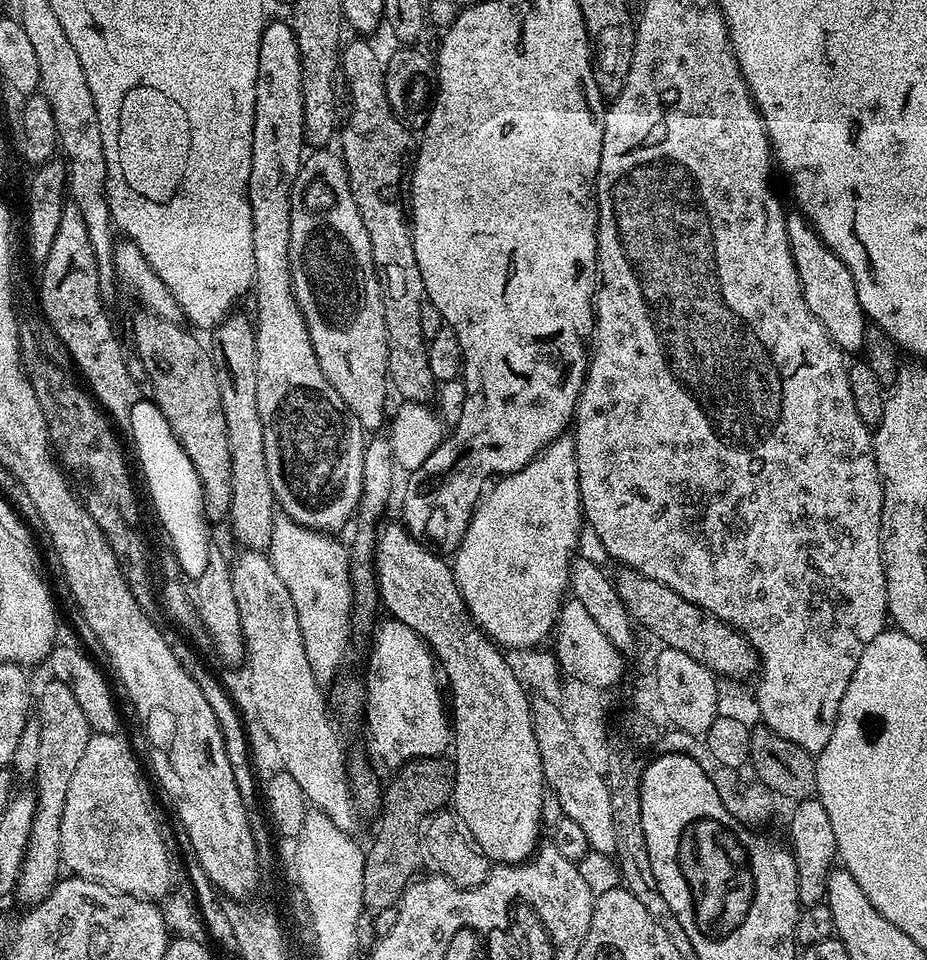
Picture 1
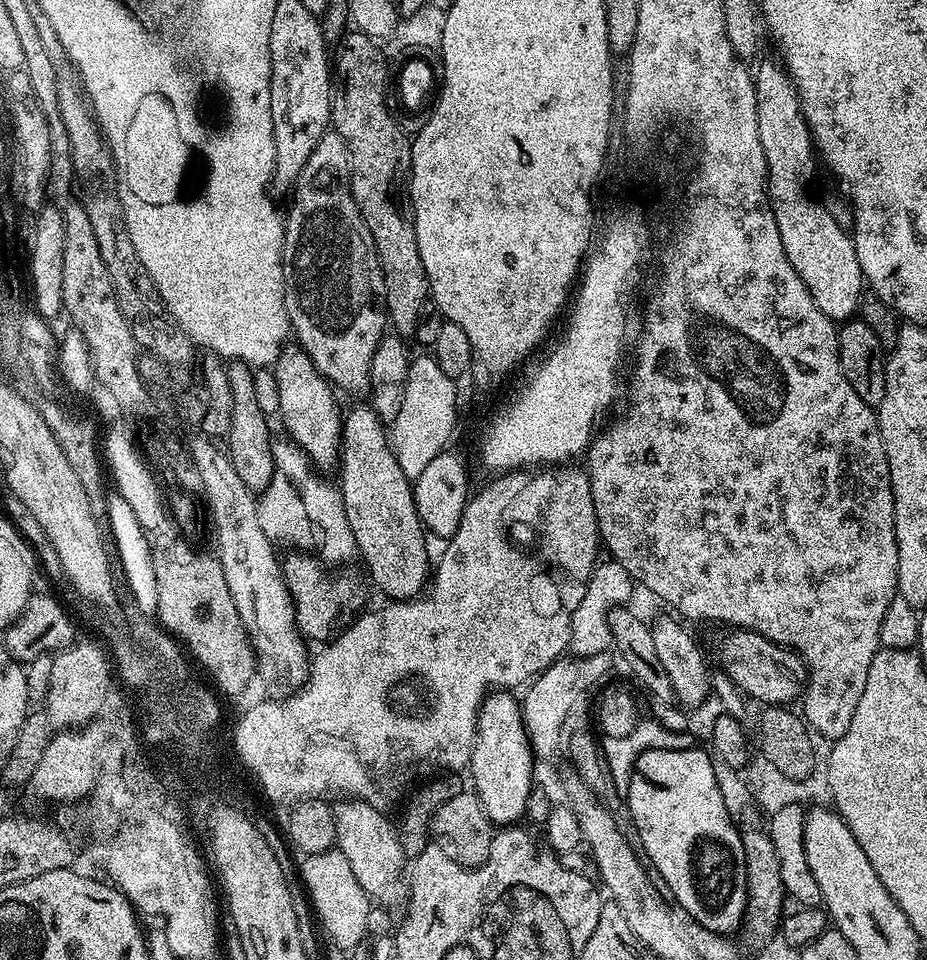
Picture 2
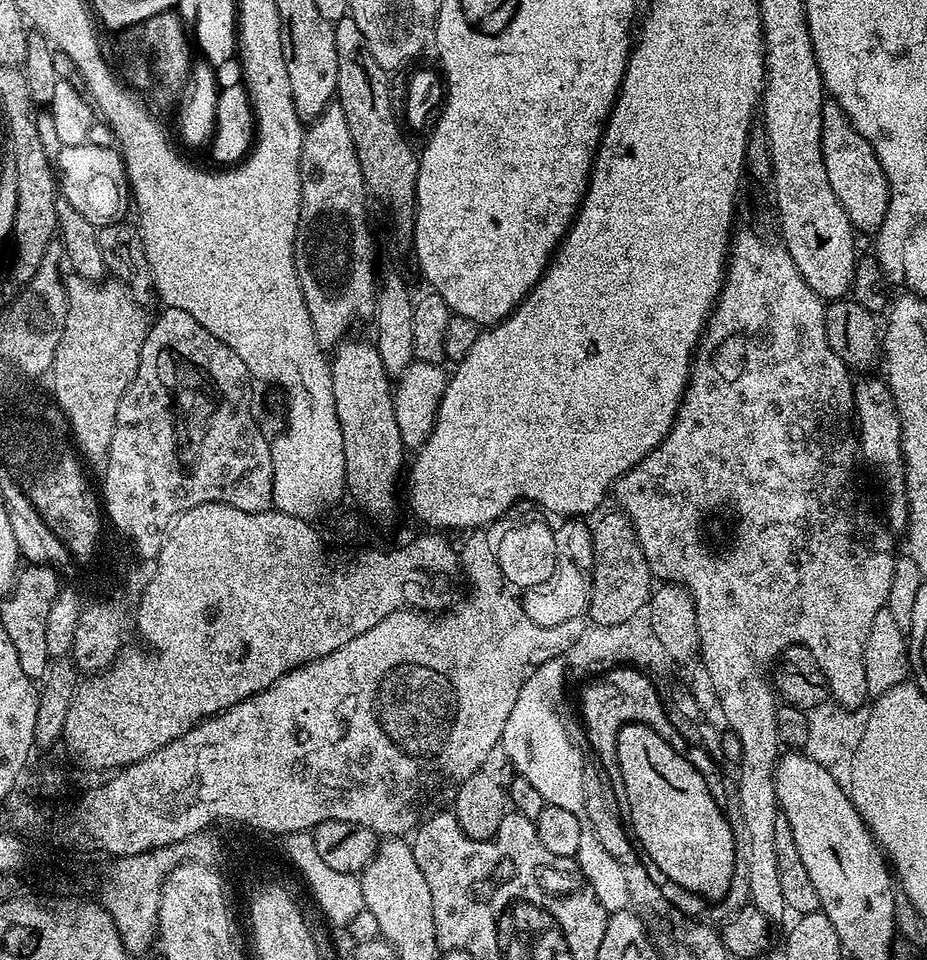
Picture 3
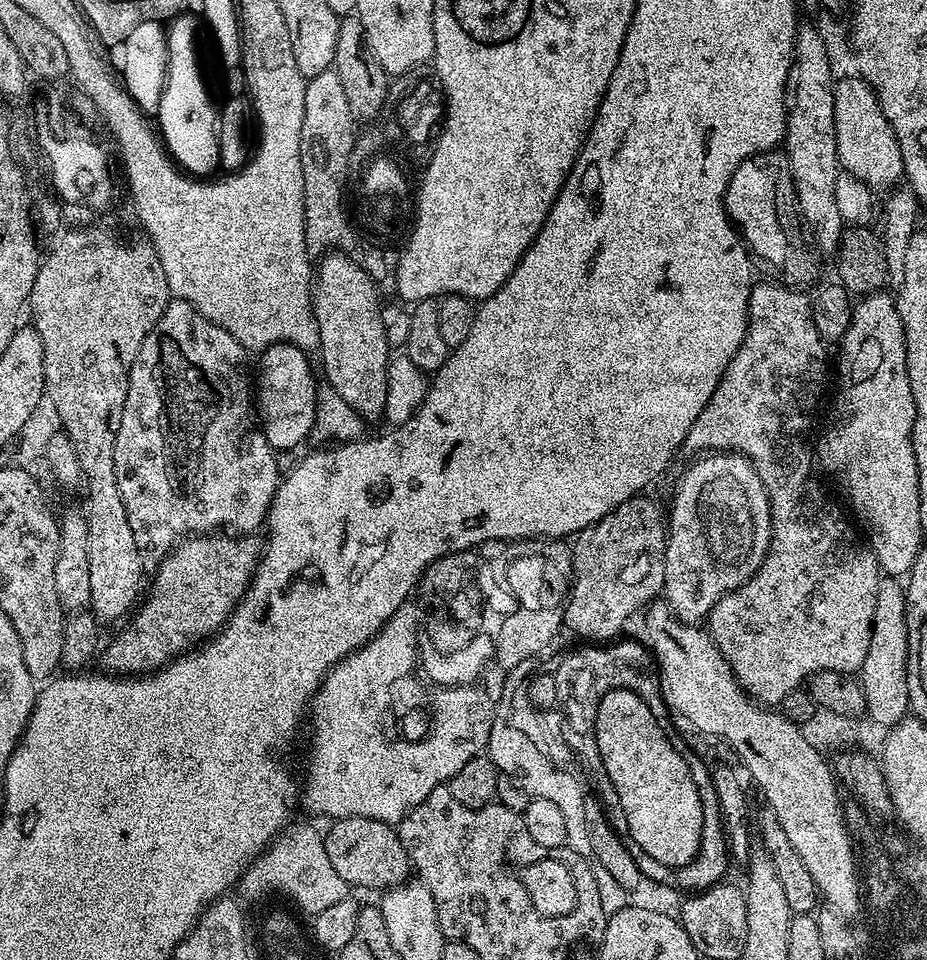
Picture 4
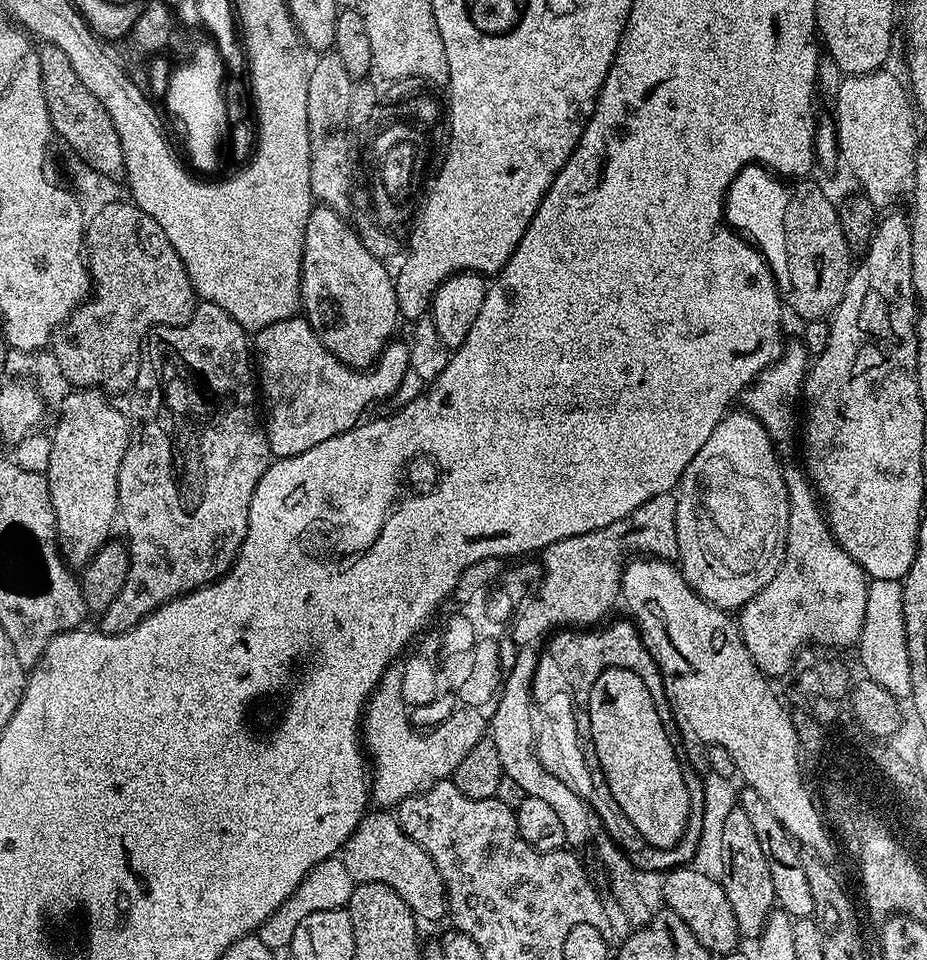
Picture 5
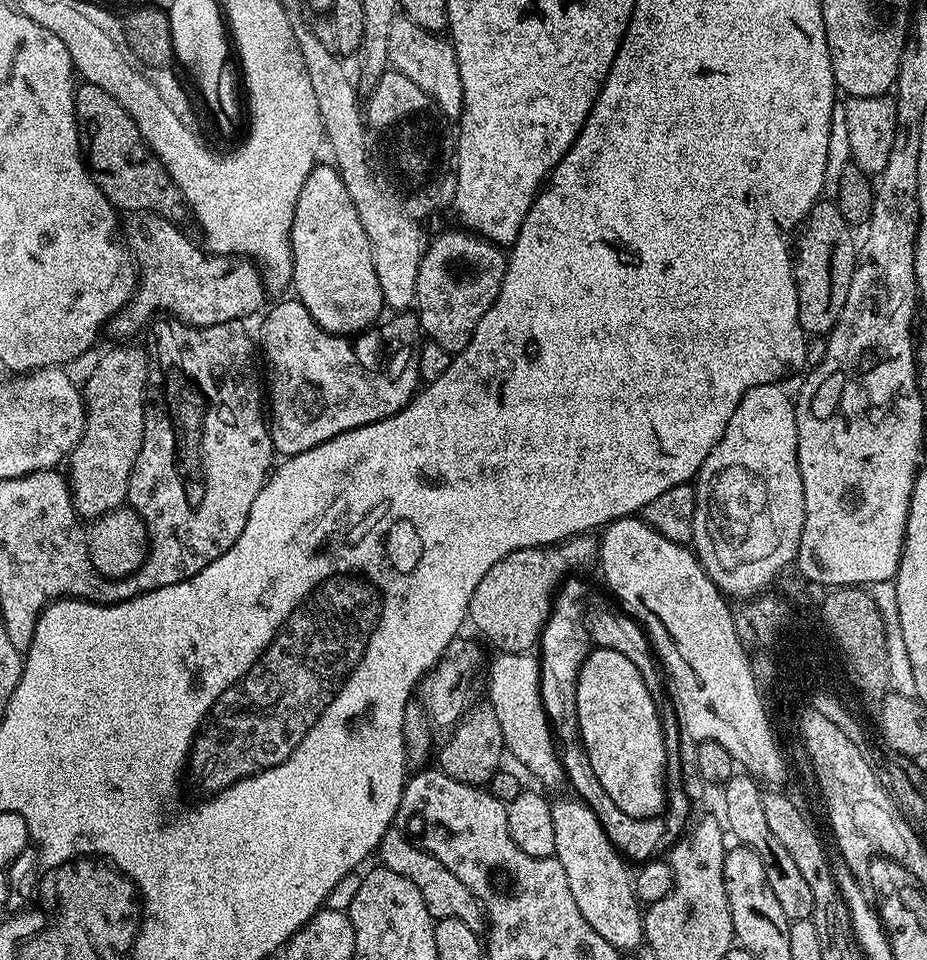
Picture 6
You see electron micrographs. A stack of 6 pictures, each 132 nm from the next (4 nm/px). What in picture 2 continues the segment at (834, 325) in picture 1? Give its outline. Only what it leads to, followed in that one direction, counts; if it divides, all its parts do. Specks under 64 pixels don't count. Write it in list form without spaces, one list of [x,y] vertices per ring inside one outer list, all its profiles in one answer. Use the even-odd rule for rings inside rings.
[[[773,60],[762,61],[760,69],[754,72],[758,138],[762,138],[762,154],[766,154],[768,200],[772,204],[774,222],[778,222],[778,234],[782,234],[782,250],[786,250],[790,266],[794,266],[806,290],[810,290],[810,298],[814,298],[818,310],[834,322],[843,322],[857,315],[866,292],[866,281],[851,235],[830,218],[823,203],[819,199],[816,201],[808,189],[816,164],[818,168],[812,132],[804,123],[796,87],[788,79],[785,69]]]

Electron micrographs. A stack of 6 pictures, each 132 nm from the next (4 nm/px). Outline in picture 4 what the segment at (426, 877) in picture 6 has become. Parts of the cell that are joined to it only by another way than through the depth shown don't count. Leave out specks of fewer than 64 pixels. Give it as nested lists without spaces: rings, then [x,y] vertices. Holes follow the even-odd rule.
[[[347,816],[332,820],[328,832],[323,833],[326,855],[329,856],[334,870],[353,889],[397,888],[410,876],[410,861],[400,841],[400,833],[391,824],[383,824],[374,818]]]

